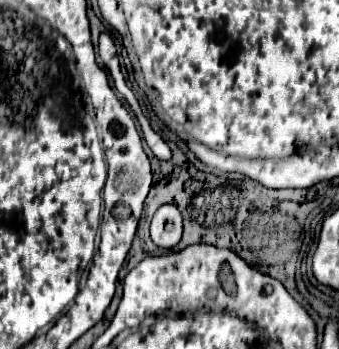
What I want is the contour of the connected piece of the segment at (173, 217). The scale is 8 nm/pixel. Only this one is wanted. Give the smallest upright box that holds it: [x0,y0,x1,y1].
[151,205,183,249]

